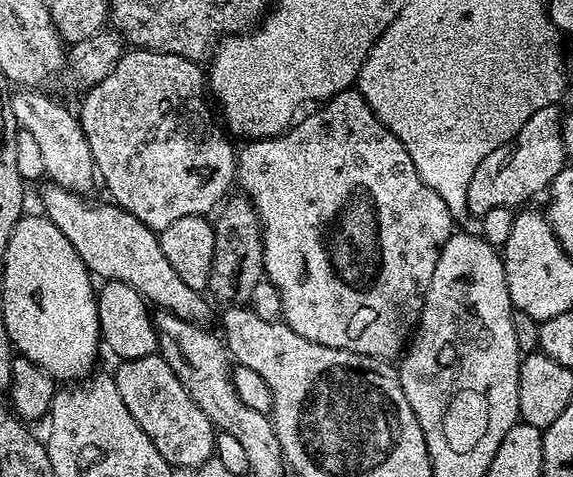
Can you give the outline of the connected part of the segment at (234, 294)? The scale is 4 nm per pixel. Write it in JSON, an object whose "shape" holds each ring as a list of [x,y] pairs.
{"shape":[[[230,196],[215,213],[215,259],[211,259],[211,279],[208,287],[210,294],[214,293],[219,300],[226,301],[224,304],[229,307],[244,306],[251,290],[255,288],[255,283],[265,277],[261,220],[248,197],[236,196]]]}

